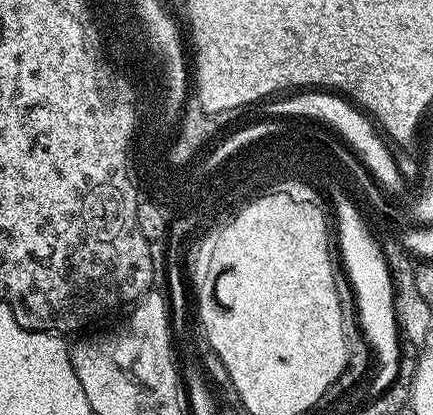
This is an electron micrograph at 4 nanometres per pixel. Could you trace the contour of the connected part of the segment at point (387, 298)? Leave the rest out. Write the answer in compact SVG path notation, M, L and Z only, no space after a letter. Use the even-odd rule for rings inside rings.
M368 263L368 267L356 267L356 271L348 276L349 282L356 279L352 286L356 294L356 309L359 316L360 327L375 358L380 358L380 372L372 379L372 395L383 394L391 385L397 382L397 376L401 374L400 368L400 343L402 344L402 332L396 324L395 301L393 294L393 282L389 275L388 267L380 267L380 263Z

